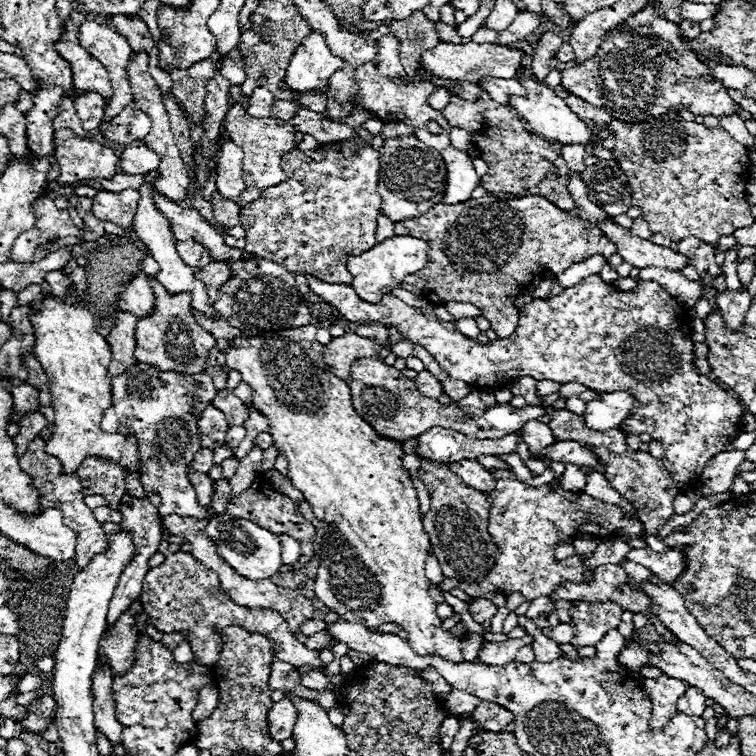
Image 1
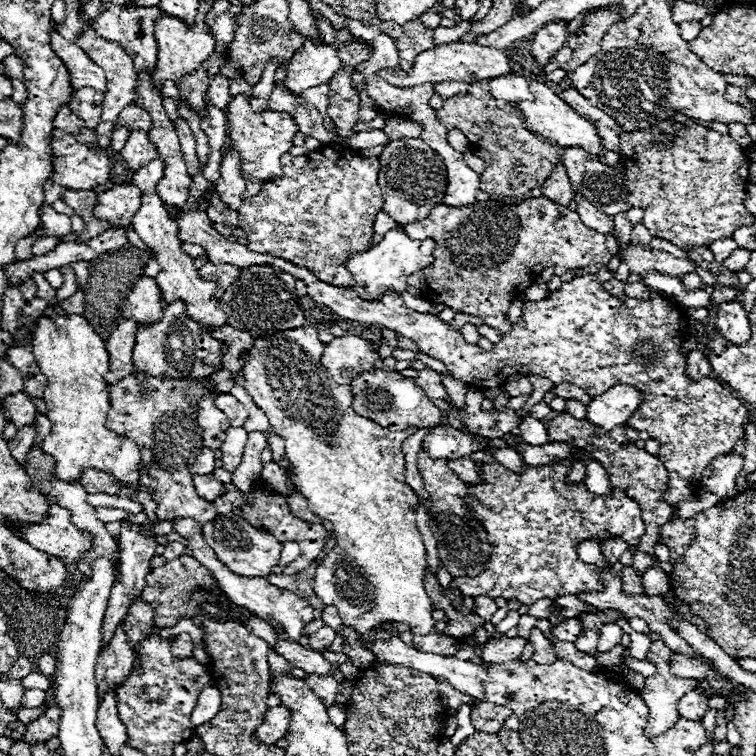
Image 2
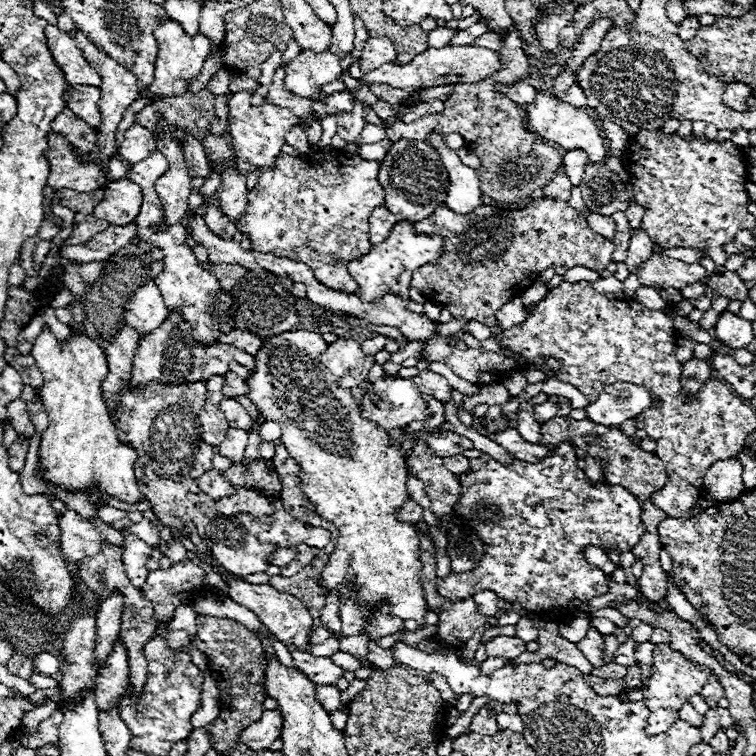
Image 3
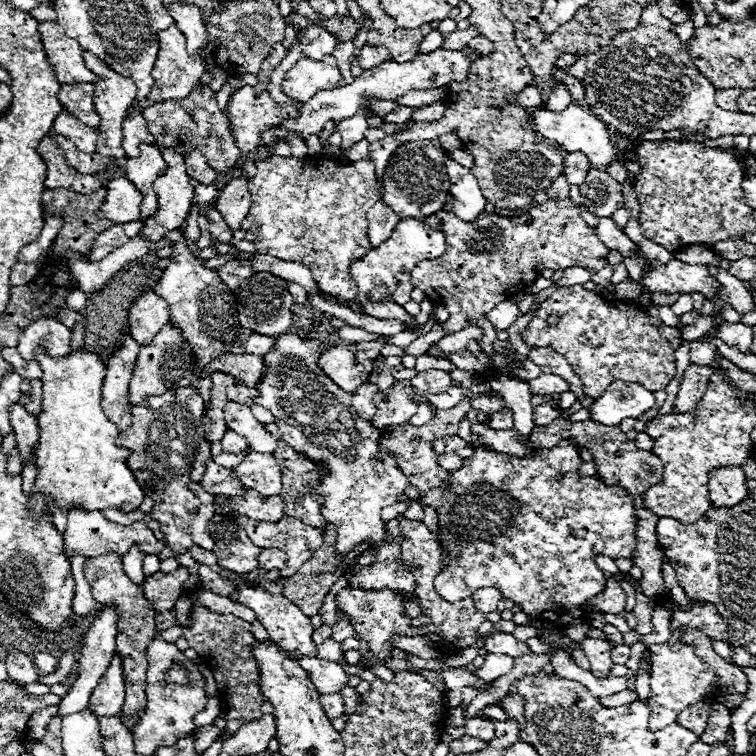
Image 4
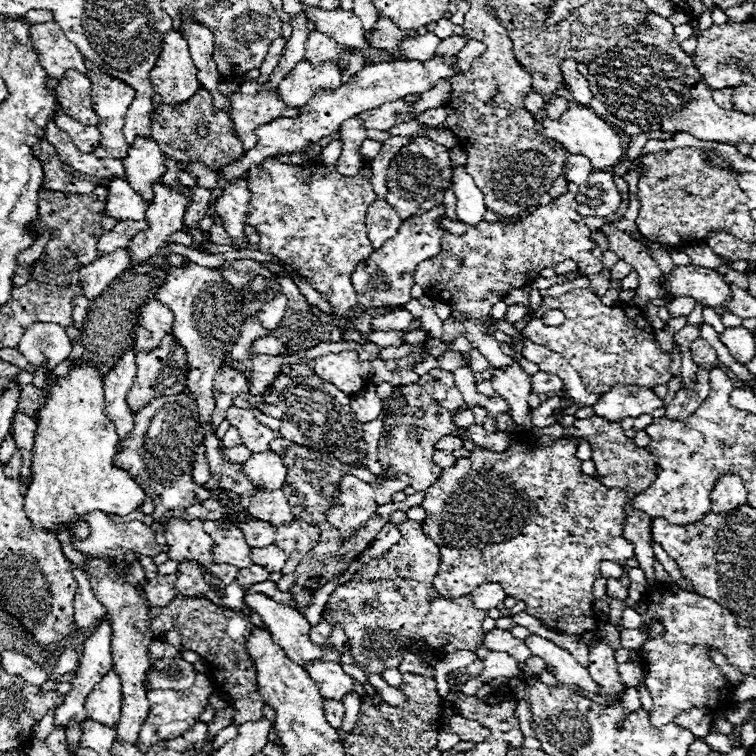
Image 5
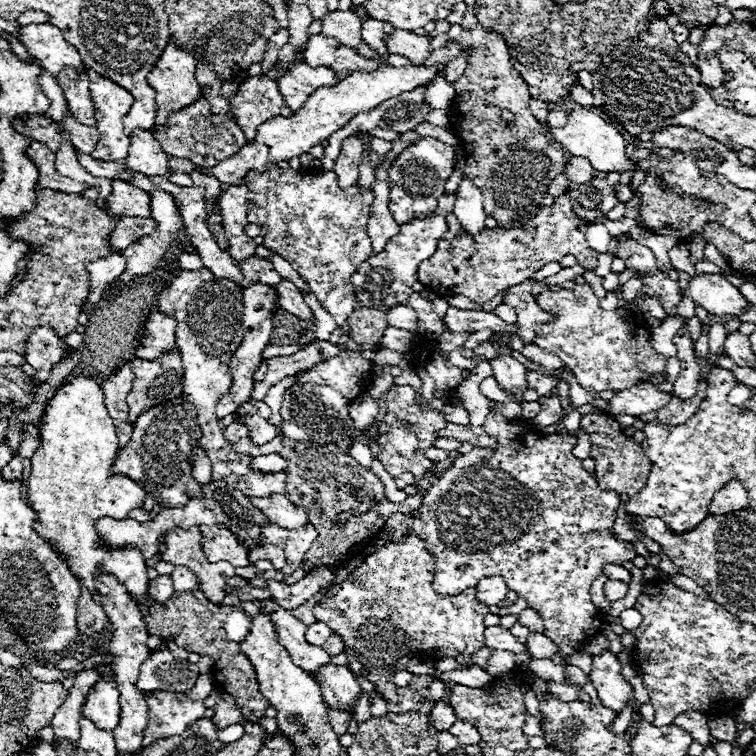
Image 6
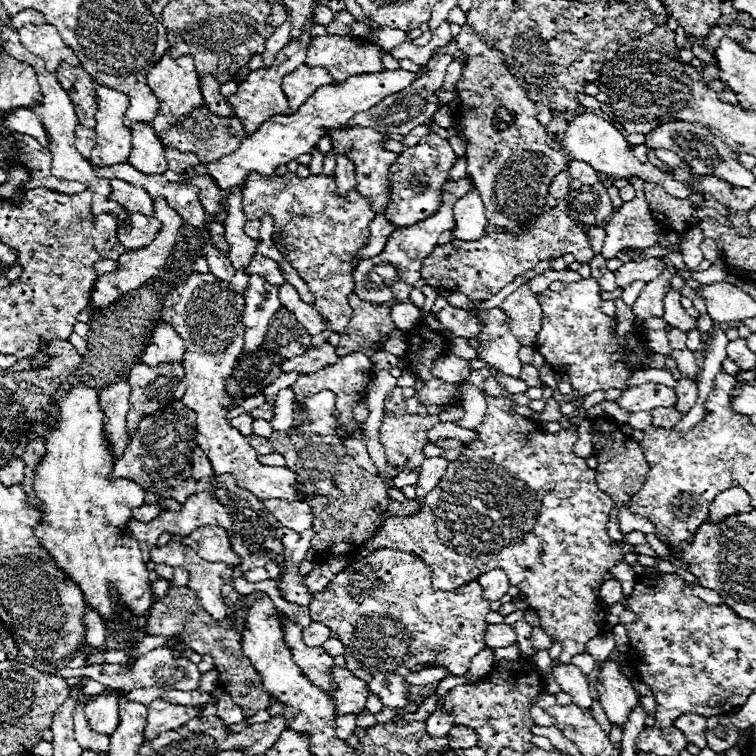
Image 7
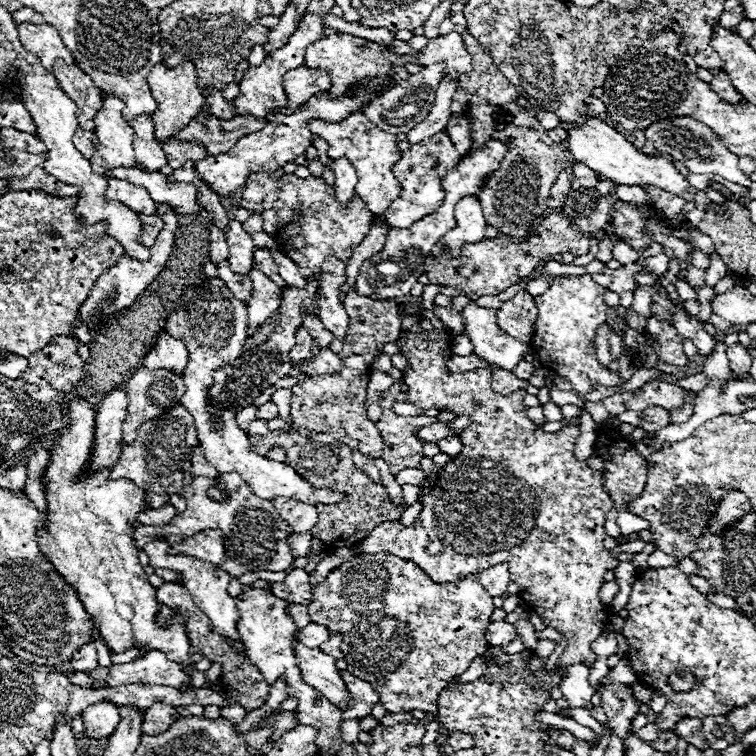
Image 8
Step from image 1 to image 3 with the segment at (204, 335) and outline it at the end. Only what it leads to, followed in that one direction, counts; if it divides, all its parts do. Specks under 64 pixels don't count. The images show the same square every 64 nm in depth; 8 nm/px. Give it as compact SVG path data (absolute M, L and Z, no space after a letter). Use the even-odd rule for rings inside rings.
M170 312L168 318L150 334L142 336L138 342L138 352L134 356L134 368L132 368L132 384L148 384L152 380L160 380L164 384L188 384L196 380L208 380L210 376L226 374L228 362L238 362L246 366L248 370L254 368L254 356L242 350L236 350L228 344L200 344L190 336L190 324L182 320L182 314Z

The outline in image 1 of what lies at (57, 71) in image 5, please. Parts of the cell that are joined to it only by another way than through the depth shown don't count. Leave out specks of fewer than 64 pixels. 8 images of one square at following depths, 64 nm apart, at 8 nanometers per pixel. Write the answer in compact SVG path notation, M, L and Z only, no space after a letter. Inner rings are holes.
M58 42L56 50L62 58L66 58L72 66L72 80L74 88L84 88L102 94L104 98L112 96L110 80L108 80L108 70L92 58L80 44L70 44L70 42Z

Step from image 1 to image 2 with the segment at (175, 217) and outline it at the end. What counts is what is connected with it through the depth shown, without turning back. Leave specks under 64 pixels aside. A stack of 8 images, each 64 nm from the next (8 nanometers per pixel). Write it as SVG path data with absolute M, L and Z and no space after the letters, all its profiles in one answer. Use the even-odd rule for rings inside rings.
M178 210L176 212L176 224L180 228L178 238L182 242L192 242L200 244L206 250L206 256L214 264L234 264L240 268L254 266L254 264L270 264L274 268L280 268L284 272L290 272L292 276L304 280L308 284L308 294L316 302L332 308L338 316L350 320L350 322L360 322L362 326L386 326L390 330L396 330L400 336L416 342L420 350L430 356L440 360L448 372L456 378L462 380L464 384L476 386L476 388L500 388L506 384L506 378L520 374L538 374L544 376L556 384L560 382L570 382L580 388L584 388L592 398L606 392L614 384L626 384L634 386L644 394L644 402L640 408L628 419L627 425L632 426L634 430L646 430L650 438L660 442L660 452L658 458L664 462L668 474L670 474L670 486L668 492L664 494L666 502L676 506L680 500L692 498L698 488L700 488L700 478L702 470L714 460L716 456L730 454L734 444L744 436L744 426L748 420L752 420L748 408L730 394L720 382L712 378L702 378L700 382L692 380L686 374L686 356L680 352L686 340L686 312L680 310L664 292L658 292L656 288L650 288L650 302L640 300L640 298L628 298L628 296L610 296L602 284L598 282L596 276L580 276L574 278L572 282L564 282L558 292L550 292L548 298L540 302L524 302L522 306L522 318L514 324L512 332L508 332L500 342L494 344L492 350L482 350L478 344L468 344L458 330L454 330L450 324L442 322L436 314L420 314L416 310L410 310L404 306L398 294L388 292L376 302L366 302L362 300L354 288L338 288L332 284L326 284L318 280L310 270L294 266L290 262L284 262L280 258L268 256L268 254L258 254L250 252L246 246L238 242L226 240L222 234L218 234L202 210Z

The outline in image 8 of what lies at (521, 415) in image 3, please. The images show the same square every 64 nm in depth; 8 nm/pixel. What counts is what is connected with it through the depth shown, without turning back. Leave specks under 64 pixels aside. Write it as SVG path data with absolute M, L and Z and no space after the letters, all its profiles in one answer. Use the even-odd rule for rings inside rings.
M470 302L464 308L462 316L466 322L466 334L474 346L474 354L484 358L488 364L496 364L502 370L514 372L528 346L500 330L496 322L498 310L480 308L474 302Z

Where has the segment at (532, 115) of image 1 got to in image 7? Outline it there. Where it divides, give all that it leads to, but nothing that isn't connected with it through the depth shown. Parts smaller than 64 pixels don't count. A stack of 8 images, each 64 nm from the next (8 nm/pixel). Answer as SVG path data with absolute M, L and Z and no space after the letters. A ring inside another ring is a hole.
M582 112L578 116L574 116L566 130L556 134L556 140L568 150L568 154L574 158L574 160L582 160L582 162L588 162L596 172L604 174L604 176L614 176L614 178L634 178L634 176L640 176L642 180L646 182L652 182L652 184L660 184L668 194L676 196L676 198L684 198L684 200L690 200L694 204L702 204L704 198L692 190L688 190L684 184L680 184L678 180L674 180L672 176L666 176L662 170L658 170L656 166L652 164L642 164L638 162L638 158L634 158L634 154L628 150L628 142L626 138L606 120L602 120L600 116L596 116L594 112Z

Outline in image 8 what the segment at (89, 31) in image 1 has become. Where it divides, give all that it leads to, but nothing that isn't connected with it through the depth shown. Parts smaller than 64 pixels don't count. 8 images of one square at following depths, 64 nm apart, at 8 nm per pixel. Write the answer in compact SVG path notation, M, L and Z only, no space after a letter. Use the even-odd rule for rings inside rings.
M102 92L102 110L96 116L98 146L94 150L94 156L90 158L90 164L96 174L118 166L136 168L132 148L134 130L124 122L122 108L124 102L120 98Z

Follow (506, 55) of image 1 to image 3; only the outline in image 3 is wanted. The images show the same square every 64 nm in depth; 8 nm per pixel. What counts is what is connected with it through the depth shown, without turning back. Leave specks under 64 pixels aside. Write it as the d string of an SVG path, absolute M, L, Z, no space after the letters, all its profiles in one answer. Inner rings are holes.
M444 46L444 48L428 48L426 52L418 54L410 64L384 64L382 68L364 74L360 80L362 84L388 84L392 88L430 88L442 84L464 84L464 82L478 82L486 76L492 76L502 68L500 54L480 46Z

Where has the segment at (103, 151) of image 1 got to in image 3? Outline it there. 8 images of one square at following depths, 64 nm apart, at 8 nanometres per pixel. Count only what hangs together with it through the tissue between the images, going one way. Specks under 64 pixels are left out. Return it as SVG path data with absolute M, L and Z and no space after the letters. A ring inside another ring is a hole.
M52 132L48 136L50 152L46 158L50 162L48 186L52 188L72 188L76 192L92 192L106 184L106 170L98 162L80 160L74 152L74 146L66 136Z

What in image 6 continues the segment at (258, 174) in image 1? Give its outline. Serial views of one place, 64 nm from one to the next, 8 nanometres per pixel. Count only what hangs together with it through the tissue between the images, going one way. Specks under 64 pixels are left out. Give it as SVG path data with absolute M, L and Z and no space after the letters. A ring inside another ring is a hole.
M272 68L266 76L254 76L244 80L238 86L238 92L230 96L232 116L238 120L238 126L242 128L246 142L254 142L256 126L264 124L266 120L274 116L294 116L294 110L290 110L278 92L278 82L274 80L276 68Z

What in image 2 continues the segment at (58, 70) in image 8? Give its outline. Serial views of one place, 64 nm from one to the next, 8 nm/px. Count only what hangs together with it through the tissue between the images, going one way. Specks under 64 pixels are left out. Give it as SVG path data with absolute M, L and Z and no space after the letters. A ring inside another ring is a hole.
M80 88L80 90L72 92L70 108L80 120L86 122L86 126L90 130L94 130L102 116L102 100L104 100L104 94L100 90Z

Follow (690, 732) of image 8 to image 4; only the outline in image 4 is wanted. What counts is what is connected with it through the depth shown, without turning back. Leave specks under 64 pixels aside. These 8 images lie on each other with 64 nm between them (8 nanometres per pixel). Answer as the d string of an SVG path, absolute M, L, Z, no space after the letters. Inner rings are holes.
M706 702L692 704L690 708L684 708L684 712L678 716L678 722L684 724L684 728L698 732L698 736L700 736L706 728L706 722L708 722L708 710L710 710L710 706Z

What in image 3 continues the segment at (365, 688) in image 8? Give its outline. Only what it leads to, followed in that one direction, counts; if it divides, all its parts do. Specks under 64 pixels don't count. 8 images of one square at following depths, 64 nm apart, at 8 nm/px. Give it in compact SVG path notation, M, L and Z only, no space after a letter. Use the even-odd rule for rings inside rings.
M288 646L288 652L292 654L294 666L300 672L304 672L306 676L310 676L310 680L314 680L314 684L336 684L336 680L342 678L342 668L332 664L330 658L318 658L308 652L302 652L294 646Z

